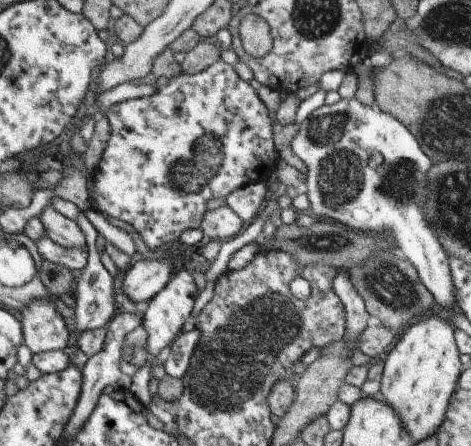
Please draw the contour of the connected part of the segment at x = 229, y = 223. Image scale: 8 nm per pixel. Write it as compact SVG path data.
M225 204L216 210L208 211L200 229L207 237L222 241L239 235L245 222L236 211L231 209L231 206Z

